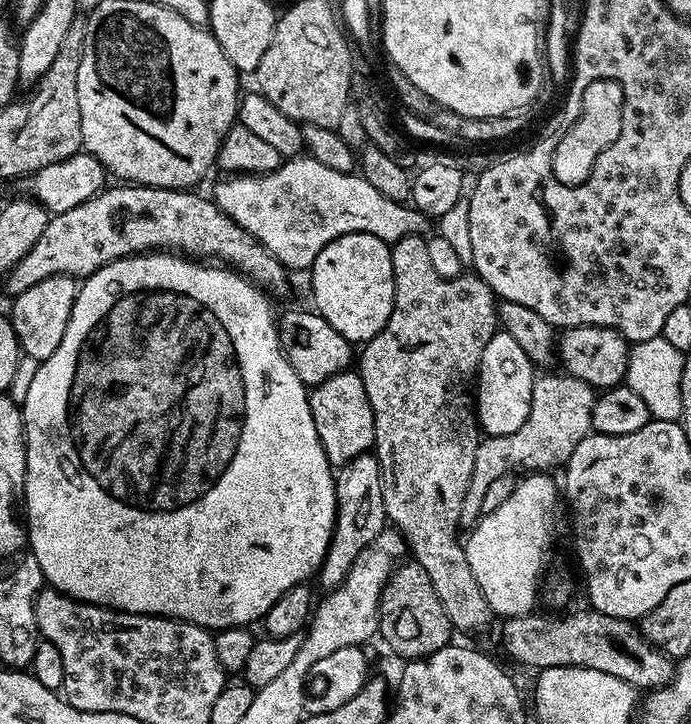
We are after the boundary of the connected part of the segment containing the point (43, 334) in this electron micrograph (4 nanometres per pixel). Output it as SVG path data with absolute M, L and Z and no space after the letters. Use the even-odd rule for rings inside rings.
M51 276L38 282L38 286L30 286L30 290L26 290L11 301L10 319L23 355L42 362L50 358L54 350L58 350L58 345L62 342L62 334L66 334L70 314L74 310L77 291L77 277Z

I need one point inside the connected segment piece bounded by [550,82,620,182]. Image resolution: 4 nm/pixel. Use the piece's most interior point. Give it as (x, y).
(596, 122)

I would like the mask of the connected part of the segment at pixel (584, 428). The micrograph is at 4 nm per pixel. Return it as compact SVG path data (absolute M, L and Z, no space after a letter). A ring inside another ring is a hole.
M540 374L535 377L529 417L522 423L522 426L518 427L518 430L505 436L489 436L481 439L476 451L472 481L466 490L466 498L462 502L461 525L472 526L480 519L482 497L486 495L490 482L495 482L498 478L509 474L519 473L519 468L528 468L524 470L552 470L548 468L558 467L557 469L559 469L561 466L567 465L569 458L574 454L574 450L578 450L578 442L582 442L582 438L586 438L592 432L592 411L598 395L597 389L567 374L548 375L552 374Z

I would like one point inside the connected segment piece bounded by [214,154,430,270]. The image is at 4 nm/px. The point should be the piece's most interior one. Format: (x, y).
(295, 211)

